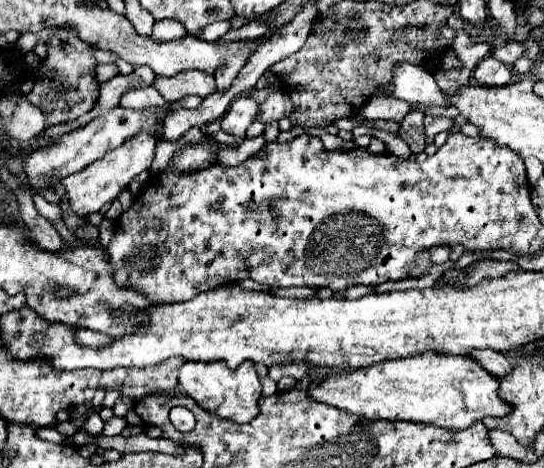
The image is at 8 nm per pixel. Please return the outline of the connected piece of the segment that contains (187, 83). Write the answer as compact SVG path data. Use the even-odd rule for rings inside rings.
M182 71L174 77L156 77L154 87L166 101L178 101L186 95L208 97L216 91L216 83L212 75L204 75L204 71Z

